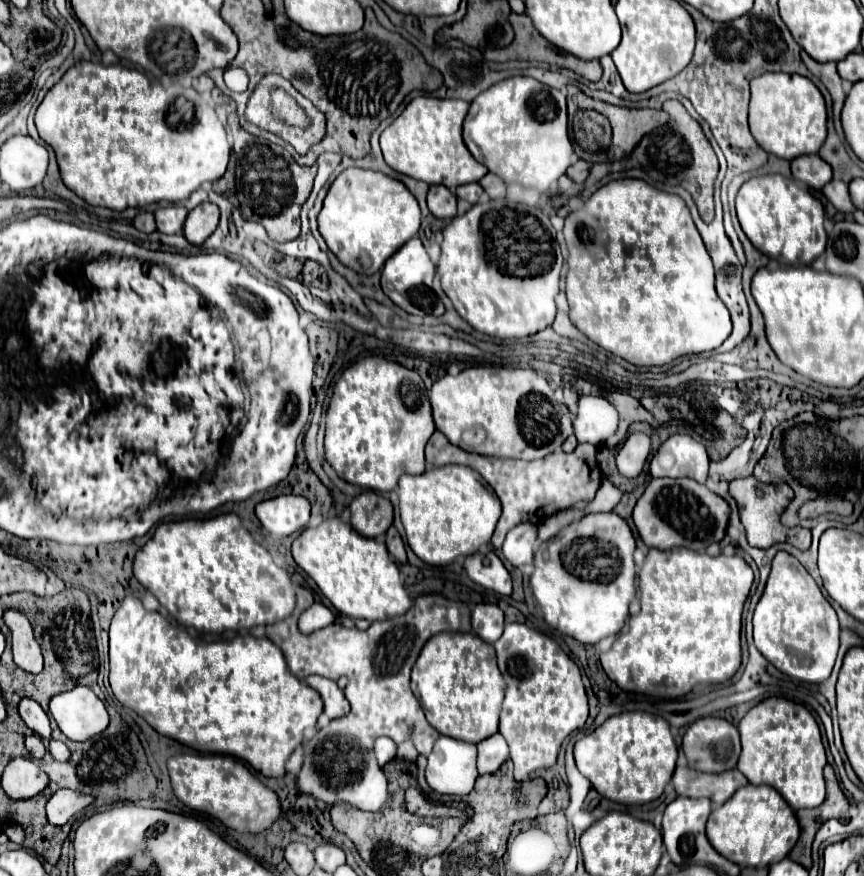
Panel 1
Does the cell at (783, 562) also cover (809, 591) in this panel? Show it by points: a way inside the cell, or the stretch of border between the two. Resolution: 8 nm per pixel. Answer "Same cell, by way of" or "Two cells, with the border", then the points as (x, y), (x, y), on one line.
Same cell, by way of (793, 582)

